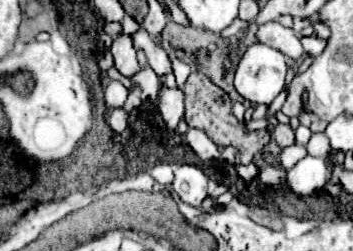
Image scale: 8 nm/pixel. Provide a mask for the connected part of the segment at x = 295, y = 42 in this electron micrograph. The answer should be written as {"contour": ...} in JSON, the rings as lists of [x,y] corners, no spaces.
{"contour":[[[279,22],[261,24],[257,30],[257,40],[283,52],[291,60],[299,60],[303,56],[303,46],[301,46],[299,36],[291,28],[281,26]]]}

